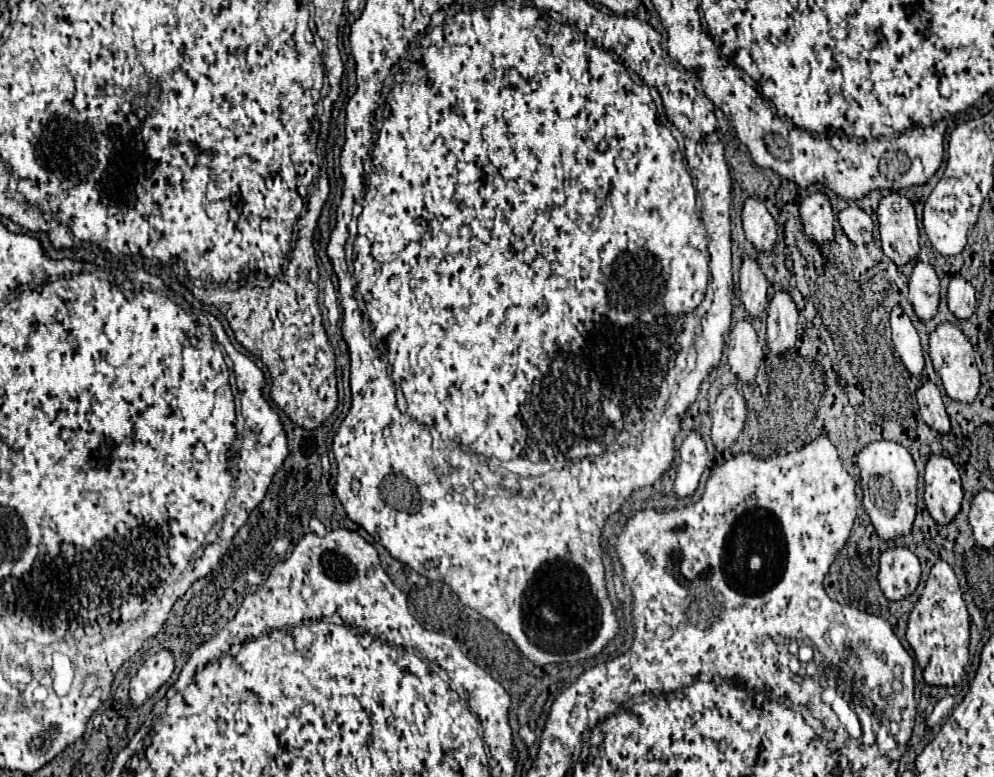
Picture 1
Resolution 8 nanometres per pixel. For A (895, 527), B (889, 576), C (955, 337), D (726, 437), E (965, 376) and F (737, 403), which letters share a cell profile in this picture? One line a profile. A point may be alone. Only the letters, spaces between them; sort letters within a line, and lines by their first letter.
A
B
C E
D F

